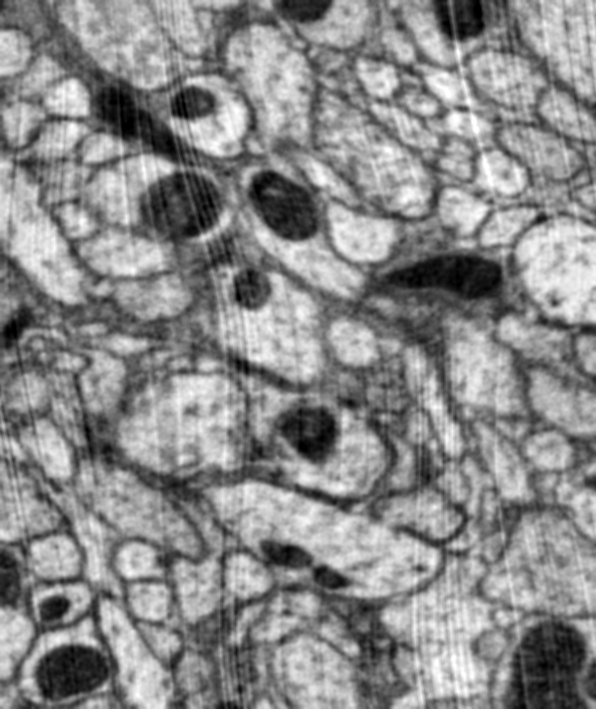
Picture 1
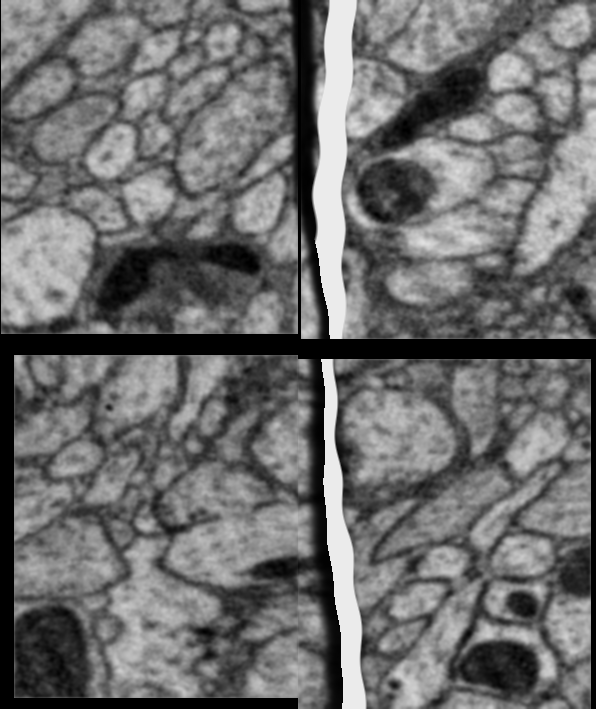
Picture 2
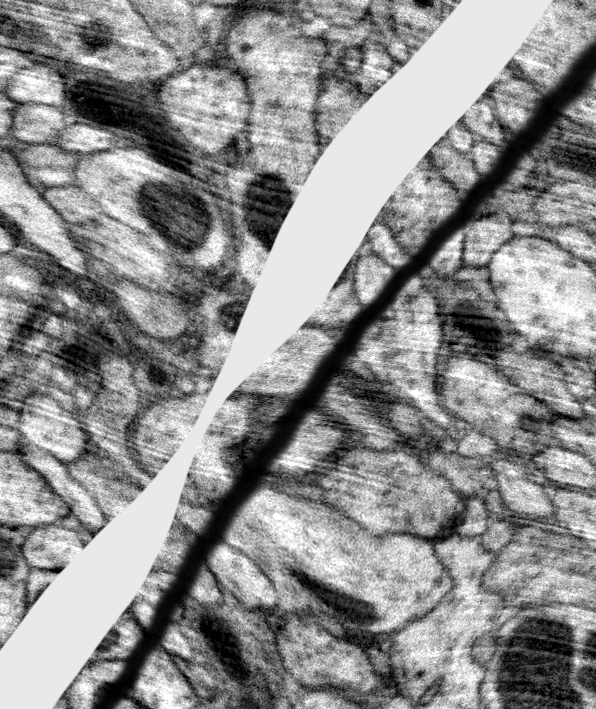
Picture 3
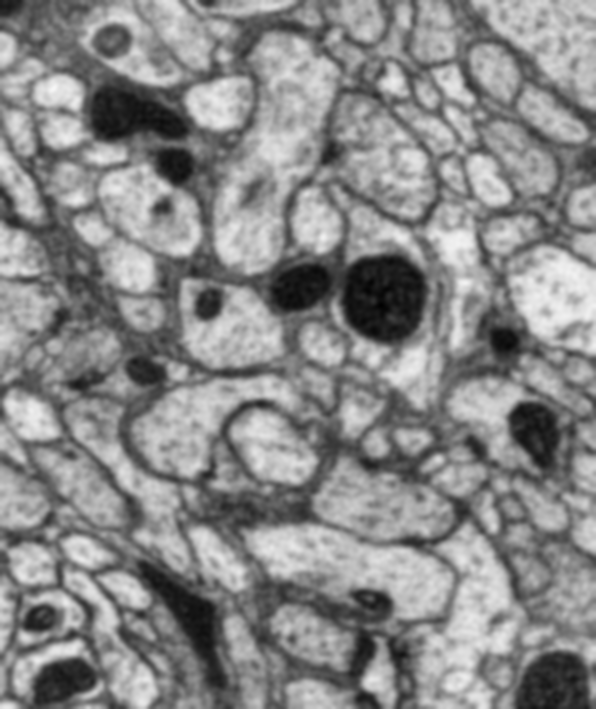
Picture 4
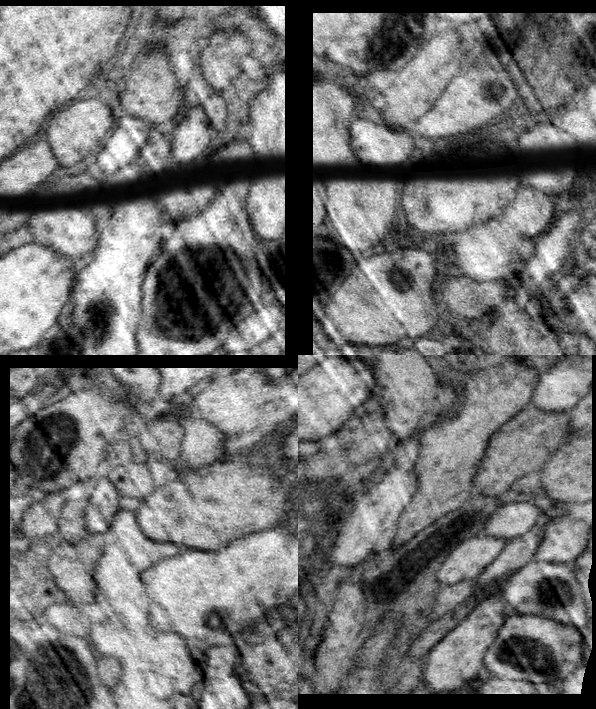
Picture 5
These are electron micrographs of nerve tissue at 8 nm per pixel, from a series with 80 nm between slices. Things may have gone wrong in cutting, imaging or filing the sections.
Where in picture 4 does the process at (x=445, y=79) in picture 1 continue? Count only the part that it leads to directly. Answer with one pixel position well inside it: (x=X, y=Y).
(x=455, y=86)

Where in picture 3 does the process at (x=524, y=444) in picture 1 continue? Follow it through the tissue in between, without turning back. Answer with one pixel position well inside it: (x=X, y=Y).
(x=564, y=469)

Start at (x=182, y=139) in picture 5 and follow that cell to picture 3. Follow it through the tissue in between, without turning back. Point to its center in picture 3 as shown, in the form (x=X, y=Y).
(x=377, y=64)

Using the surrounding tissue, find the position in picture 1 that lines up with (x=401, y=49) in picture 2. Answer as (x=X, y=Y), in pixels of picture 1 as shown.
(x=173, y=66)

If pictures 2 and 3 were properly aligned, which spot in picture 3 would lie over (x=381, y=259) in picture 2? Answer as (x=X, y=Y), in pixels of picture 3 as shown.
(x=189, y=299)

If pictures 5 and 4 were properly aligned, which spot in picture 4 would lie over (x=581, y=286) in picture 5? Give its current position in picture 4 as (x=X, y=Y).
(x=47, y=289)

